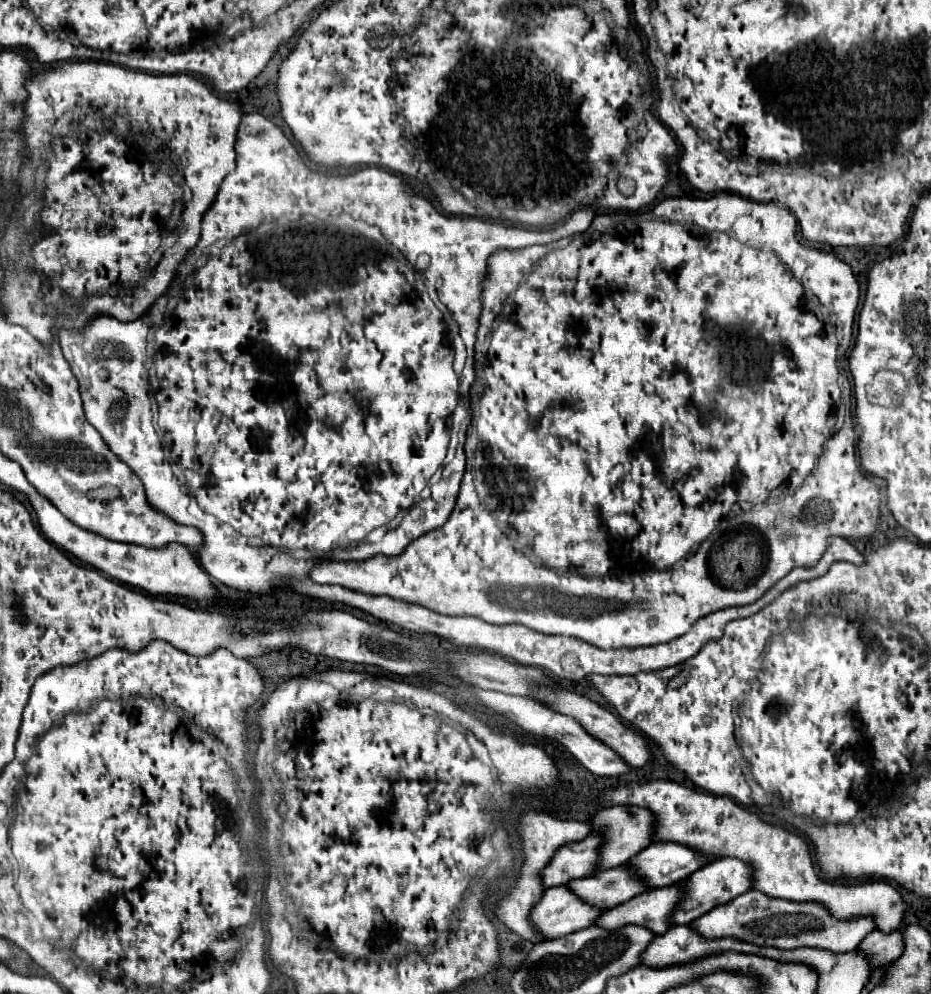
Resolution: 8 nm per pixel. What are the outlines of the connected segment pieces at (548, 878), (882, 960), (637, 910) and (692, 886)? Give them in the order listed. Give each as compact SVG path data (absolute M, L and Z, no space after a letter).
M590 833L578 843L566 843L560 847L560 851L554 853L554 859L546 865L546 871L542 871L542 885L550 889L584 875L594 875L600 841L598 833Z
M896 929L892 933L882 933L882 931L870 931L870 935L866 935L866 939L862 939L862 943L856 947L858 953L862 953L868 963L872 965L872 969L880 969L886 963L892 963L894 959L898 959L898 955L902 955L904 945L902 945L902 933Z
M678 885L650 889L642 895L636 895L634 899L628 899L626 903L620 903L618 907L604 911L598 915L594 925L614 931L614 927L634 923L654 931L656 935L662 935L670 929L670 915L674 911L674 905L680 901L680 895L682 889Z
M730 857L712 861L706 867L700 867L694 875L690 875L684 881L686 883L686 899L682 899L682 907L678 907L678 911L674 911L674 925L692 923L700 915L708 913L712 907L722 905L722 903L734 899L736 895L750 891L750 879L752 879L750 867L746 863L742 863L738 859L730 859Z

